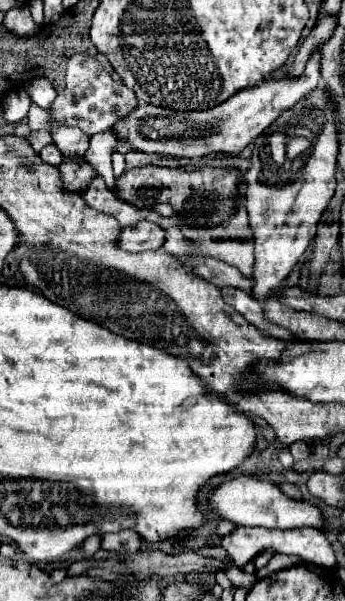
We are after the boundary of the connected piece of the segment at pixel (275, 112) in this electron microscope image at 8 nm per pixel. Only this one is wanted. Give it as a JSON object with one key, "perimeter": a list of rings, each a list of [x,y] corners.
{"perimeter":[[[320,54],[312,56],[306,64],[304,74],[298,80],[282,78],[282,80],[268,80],[258,86],[240,90],[238,94],[230,96],[216,108],[202,110],[202,112],[176,112],[158,106],[138,106],[128,120],[114,124],[112,132],[118,140],[128,142],[132,150],[138,152],[158,152],[170,156],[206,156],[212,152],[226,152],[238,154],[242,152],[252,140],[256,140],[284,110],[294,108],[298,102],[304,102],[308,94],[318,86],[320,80]]]}

